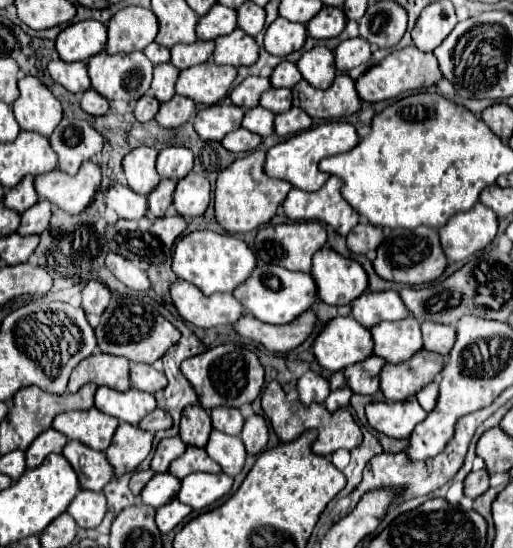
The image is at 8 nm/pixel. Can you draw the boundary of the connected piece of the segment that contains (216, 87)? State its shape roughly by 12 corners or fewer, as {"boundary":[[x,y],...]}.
{"boundary":[[212,60],[182,70],[176,94],[200,104],[222,100],[234,66]]}

